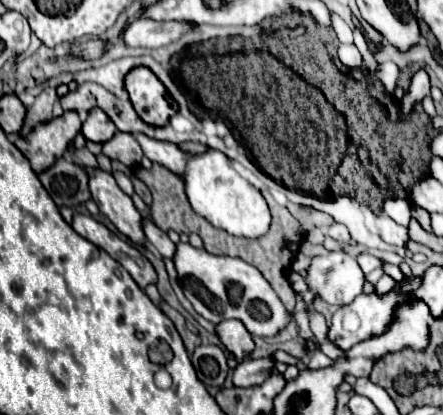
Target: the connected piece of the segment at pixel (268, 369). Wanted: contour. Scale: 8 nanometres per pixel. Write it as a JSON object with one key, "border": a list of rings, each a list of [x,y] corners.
{"border":[[[257,358],[257,360],[243,360],[233,372],[233,384],[241,388],[257,386],[269,378],[275,368],[275,358]]]}

